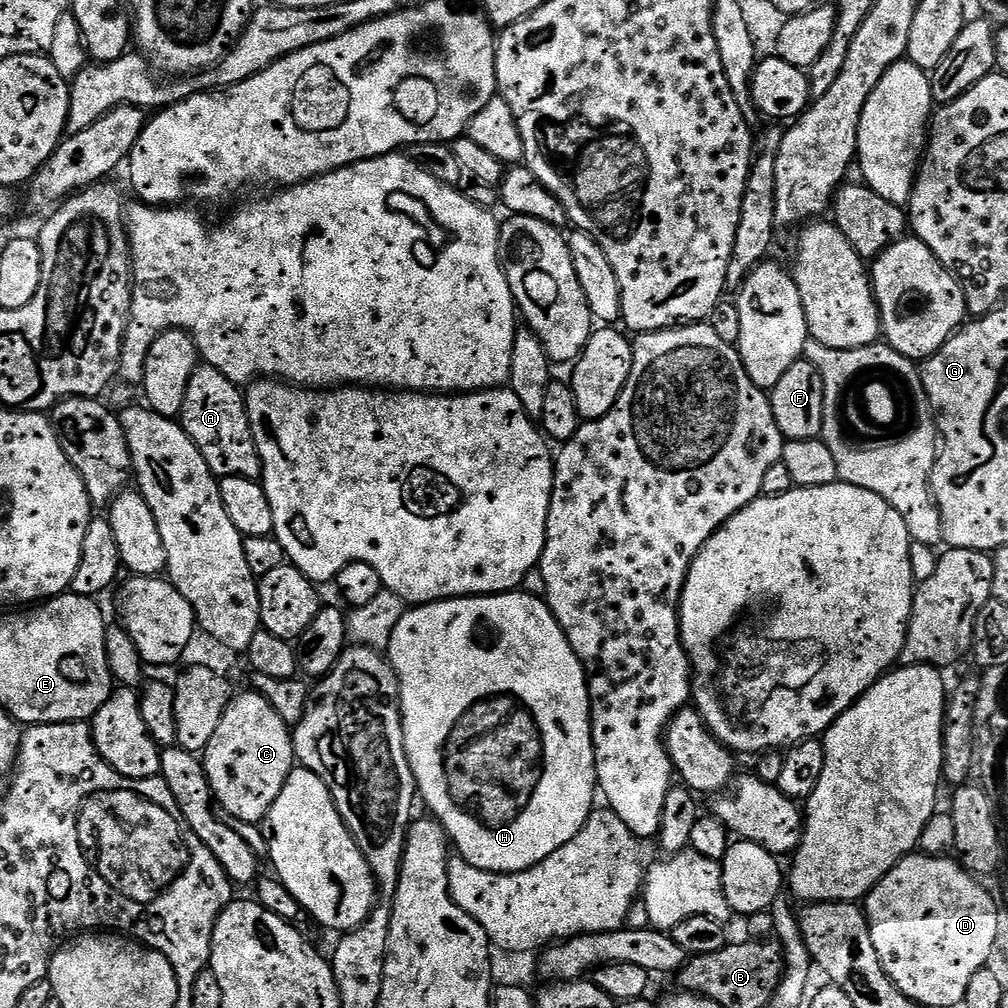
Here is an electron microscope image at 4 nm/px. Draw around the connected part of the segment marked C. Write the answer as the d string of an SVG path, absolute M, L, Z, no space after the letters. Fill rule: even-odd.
M247 691L233 695L218 730L214 730L214 738L204 747L202 759L215 803L229 816L247 824L260 824L293 770L292 732L262 694Z

